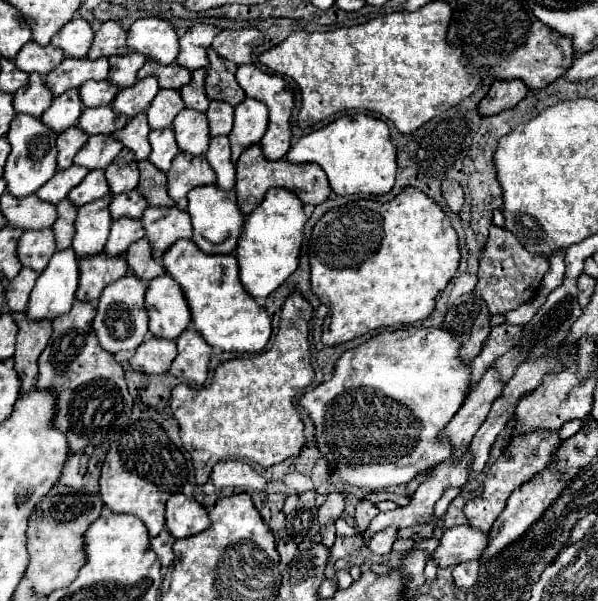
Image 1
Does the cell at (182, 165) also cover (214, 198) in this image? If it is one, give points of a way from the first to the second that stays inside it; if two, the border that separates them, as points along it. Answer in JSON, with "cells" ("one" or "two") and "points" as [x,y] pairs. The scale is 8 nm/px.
{"cells":"two","points":[[187,211],[187,196],[188,193],[191,190],[193,190],[193,188],[216,184]]}

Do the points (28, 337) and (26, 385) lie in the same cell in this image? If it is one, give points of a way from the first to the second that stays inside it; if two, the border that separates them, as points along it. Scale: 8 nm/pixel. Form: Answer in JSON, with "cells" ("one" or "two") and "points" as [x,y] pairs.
{"cells":"one","points":[[27,383]]}

